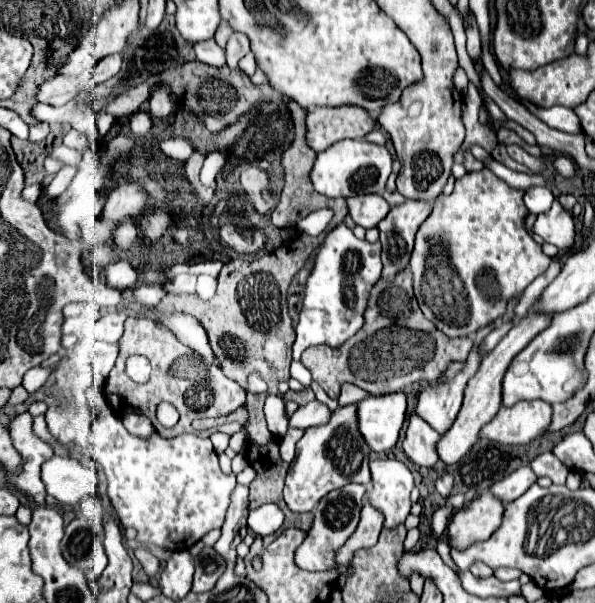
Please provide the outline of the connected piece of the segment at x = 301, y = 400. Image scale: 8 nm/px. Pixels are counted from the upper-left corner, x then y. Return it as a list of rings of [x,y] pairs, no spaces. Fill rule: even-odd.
[[[303,388],[302,390],[296,392],[293,390],[289,390],[284,394],[284,400],[294,401],[300,405],[305,405],[312,400],[315,400],[315,395],[310,388]]]

